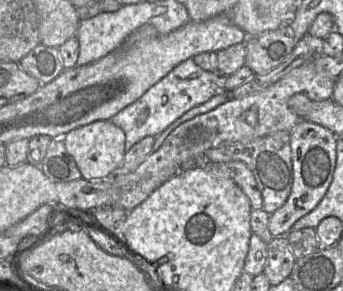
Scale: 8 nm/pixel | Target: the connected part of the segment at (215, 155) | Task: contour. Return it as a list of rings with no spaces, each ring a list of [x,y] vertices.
[[[276,131],[249,140],[222,143],[217,147],[208,149],[204,153],[203,159],[206,160],[206,162],[214,163],[225,163],[230,161],[241,161],[245,163],[253,173],[258,188],[261,191],[263,200],[262,210],[270,215],[284,205],[291,192],[293,168],[290,132],[288,131]]]

